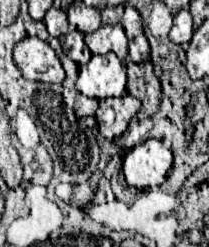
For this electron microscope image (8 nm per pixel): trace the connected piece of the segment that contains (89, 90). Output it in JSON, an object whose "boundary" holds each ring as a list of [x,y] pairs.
{"boundary":[[[93,55],[87,65],[79,67],[77,89],[85,97],[107,99],[121,97],[125,93],[125,65],[117,59],[117,55]]]}

